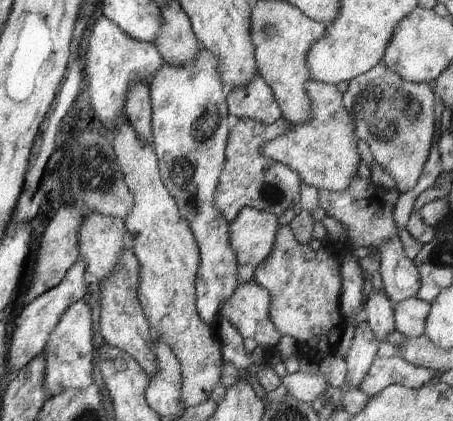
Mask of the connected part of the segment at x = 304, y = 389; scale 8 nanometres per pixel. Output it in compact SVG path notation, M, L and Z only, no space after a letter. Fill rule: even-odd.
M297 371L281 378L281 384L297 400L309 403L310 405L323 394L331 393L329 384L327 384L326 380L319 373L303 373Z

